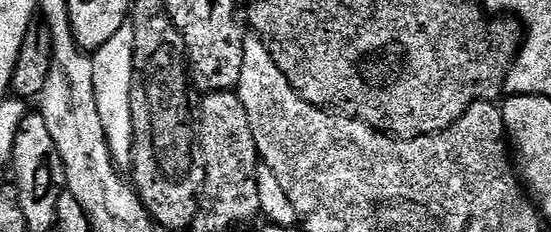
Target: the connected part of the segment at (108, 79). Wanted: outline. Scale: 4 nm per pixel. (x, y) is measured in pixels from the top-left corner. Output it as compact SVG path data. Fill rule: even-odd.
M125 24L103 43L93 54L95 67L95 103L99 106L99 119L107 135L107 147L113 162L119 167L133 163L133 120L131 119L131 87L133 86L133 60L135 59L135 31Z

